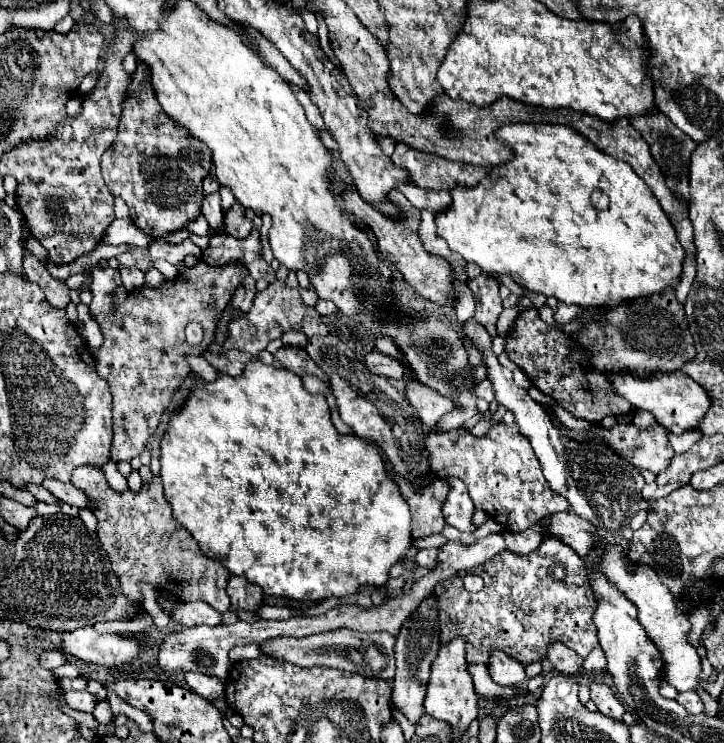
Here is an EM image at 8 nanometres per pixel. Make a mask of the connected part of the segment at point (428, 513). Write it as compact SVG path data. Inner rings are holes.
M386 461L386 473L390 479L396 481L404 501L410 505L412 511L412 537L428 537L432 533L440 533L446 525L442 517L442 501L450 493L450 485L444 479L432 477L432 483L428 489L422 489L422 493L414 493L414 485L402 477L398 477L390 469L390 461Z

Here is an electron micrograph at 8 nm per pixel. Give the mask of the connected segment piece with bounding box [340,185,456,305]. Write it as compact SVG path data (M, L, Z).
M352 185L346 187L340 193L340 197L342 197L344 209L356 221L370 227L370 231L376 235L380 255L386 257L424 299L428 299L428 301L432 301L436 305L450 305L450 299L456 299L456 291L452 287L452 269L450 269L450 265L442 257L430 255L422 247L422 241L418 237L420 211L414 209L414 205L410 205L410 201L406 201L406 197L398 189L394 189L394 193L390 193L390 201L394 201L394 205L398 205L398 209L406 209L408 217L402 217L402 221L394 221L394 217L386 217L384 213L378 213L378 209L374 209L374 205L370 205L368 201L362 201L356 187L352 187Z

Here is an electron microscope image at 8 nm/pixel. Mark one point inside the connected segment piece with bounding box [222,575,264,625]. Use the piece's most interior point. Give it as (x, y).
(243, 595)

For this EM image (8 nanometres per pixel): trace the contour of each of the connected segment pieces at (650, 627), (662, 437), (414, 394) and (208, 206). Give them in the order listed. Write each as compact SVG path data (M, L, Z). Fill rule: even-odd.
M618 545L618 549L610 549L606 557L602 557L602 573L626 593L626 597L638 607L638 619L640 625L646 629L650 641L654 641L656 649L662 655L666 677L664 681L676 687L678 691L696 691L702 687L700 683L700 673L702 673L702 663L700 655L696 653L696 647L688 643L688 635L692 631L688 613L678 607L678 601L674 599L672 591L660 581L658 573L650 569L650 565L638 565L636 561L630 561L624 547Z
M616 423L612 429L596 429L596 433L602 435L608 445L618 455L626 457L626 461L636 469L662 473L674 457L674 451L666 437L666 429L662 425L640 431L632 423Z
M410 375L406 379L406 397L410 401L410 405L416 409L418 419L428 425L430 429L434 429L436 421L454 409L454 401L450 401L450 397L442 397L436 389L430 389L428 385L422 385L422 381L418 381L414 375Z
M210 193L204 197L204 203L202 203L202 213L204 217L208 219L210 223L210 231L222 227L222 209L220 209L220 193Z

